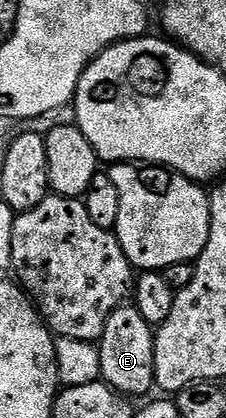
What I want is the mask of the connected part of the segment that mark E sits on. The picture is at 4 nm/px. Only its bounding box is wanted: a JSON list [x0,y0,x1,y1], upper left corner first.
[98,304,155,398]

